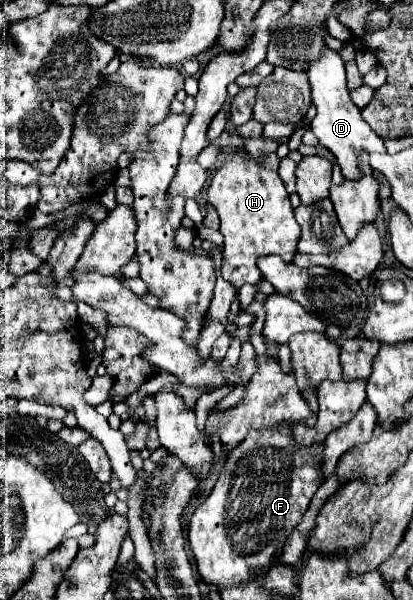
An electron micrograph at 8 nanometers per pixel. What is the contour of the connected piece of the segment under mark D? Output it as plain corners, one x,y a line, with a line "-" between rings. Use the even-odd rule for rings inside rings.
325,46
319,58
309,64
307,78
311,84
311,98
317,108
317,116
311,122
313,134
327,150
335,154
345,178
359,178
359,170
355,170
355,154
359,150
385,152
385,146
383,140
371,130
371,126
361,118
361,110
349,98
349,90
345,86
345,66
341,56

